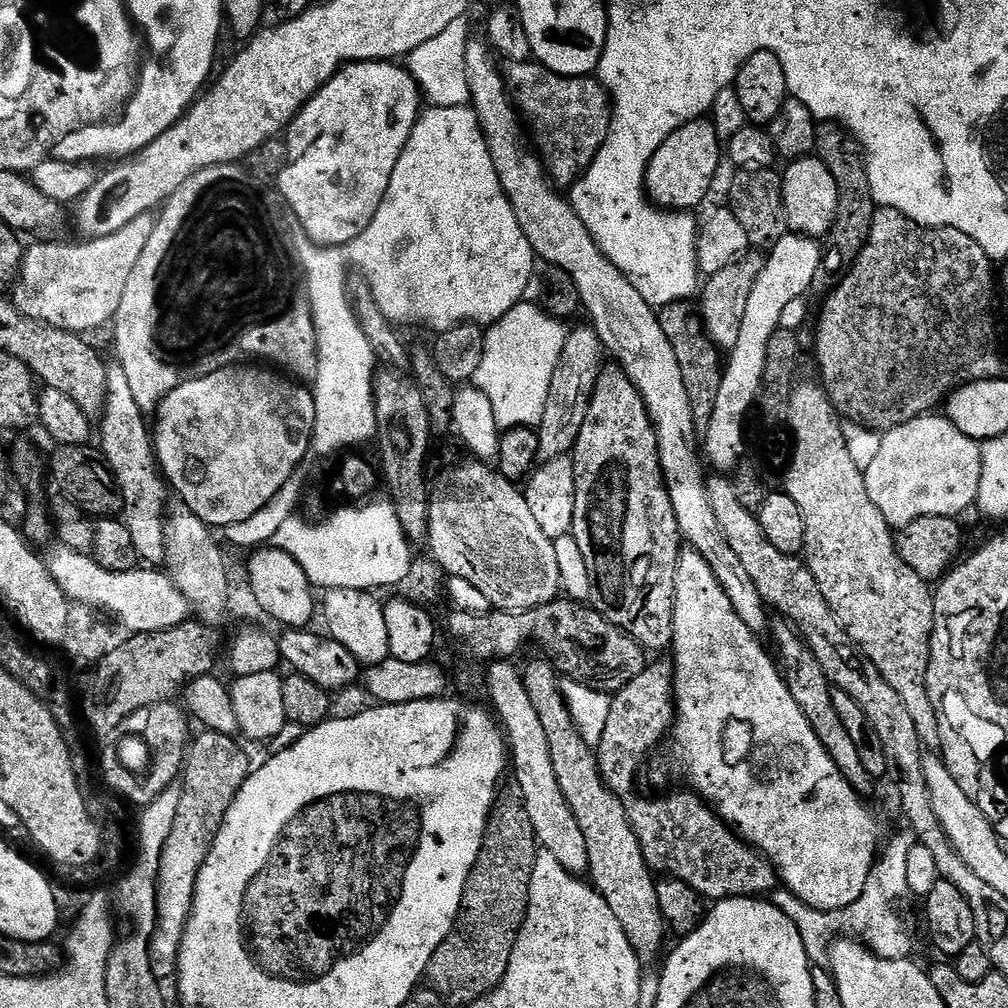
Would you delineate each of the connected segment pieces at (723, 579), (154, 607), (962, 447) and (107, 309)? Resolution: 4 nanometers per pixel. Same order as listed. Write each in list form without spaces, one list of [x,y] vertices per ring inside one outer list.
[[[469,39],[465,47],[463,76],[468,83],[470,107],[480,123],[498,182],[514,210],[514,218],[518,218],[518,226],[522,226],[522,234],[526,234],[526,242],[530,242],[533,253],[543,263],[558,266],[566,270],[570,278],[574,278],[583,311],[592,315],[590,324],[596,329],[603,351],[616,359],[613,361],[623,368],[644,400],[644,408],[656,431],[660,469],[664,471],[668,497],[674,506],[674,518],[687,547],[706,560],[706,566],[710,566],[714,578],[722,590],[726,590],[726,598],[730,598],[730,606],[734,606],[738,618],[746,622],[750,631],[763,633],[763,628],[765,631],[769,627],[770,612],[758,594],[758,586],[750,582],[750,574],[746,574],[738,554],[734,554],[730,542],[726,542],[726,534],[722,534],[718,518],[714,518],[708,497],[705,465],[698,451],[698,429],[690,406],[690,394],[686,394],[686,382],[682,378],[682,366],[674,354],[674,346],[670,346],[666,334],[662,334],[657,309],[648,304],[646,298],[634,290],[627,276],[623,276],[606,259],[600,247],[592,241],[592,235],[586,230],[582,218],[578,218],[571,203],[565,197],[564,200],[560,197],[563,195],[548,179],[540,157],[526,143],[520,113],[508,97],[508,88],[504,85],[504,73],[499,67],[496,69],[492,61],[493,49],[483,39],[480,40]]]
[[[56,546],[46,556],[46,563],[54,582],[67,594],[69,601],[109,612],[117,625],[128,627],[132,634],[161,632],[189,619],[188,599],[163,571],[151,572],[148,569],[151,567],[137,566],[129,572],[111,572],[100,568],[91,556],[83,556],[63,546]]]
[[[929,414],[919,416],[902,426],[894,426],[890,431],[883,433],[878,446],[878,454],[870,466],[863,469],[866,482],[866,494],[870,494],[870,502],[882,510],[882,518],[893,529],[905,528],[914,518],[927,516],[955,516],[970,509],[976,503],[978,482],[982,474],[980,461],[980,444],[970,439],[958,426],[948,421],[947,415]]]
[[[156,212],[138,214],[138,218],[122,226],[122,230],[80,242],[84,244],[36,244],[33,248],[29,247],[24,253],[16,283],[10,289],[13,306],[21,316],[77,334],[89,334],[103,324],[111,325],[115,321],[118,306],[122,306],[122,294],[126,290],[126,282],[130,282],[130,274],[134,274],[134,265],[138,258],[142,258],[142,250],[146,250],[150,234],[154,234],[156,218]]]

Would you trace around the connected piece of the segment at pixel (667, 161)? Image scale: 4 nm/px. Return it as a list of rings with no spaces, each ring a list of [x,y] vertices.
[[[701,118],[683,124],[674,134],[658,146],[650,158],[644,175],[644,191],[648,199],[657,208],[665,210],[696,210],[696,207],[708,196],[712,183],[716,180],[716,171],[722,160],[722,141],[717,136],[711,119]]]

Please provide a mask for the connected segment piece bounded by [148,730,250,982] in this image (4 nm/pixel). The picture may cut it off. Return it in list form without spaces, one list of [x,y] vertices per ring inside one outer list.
[[[207,730],[200,733],[201,736],[197,740],[195,737],[186,748],[178,814],[174,814],[174,826],[170,826],[170,838],[166,838],[156,878],[156,925],[148,943],[148,954],[150,970],[154,970],[154,978],[161,982],[176,976],[182,938],[188,919],[192,917],[196,879],[238,790],[242,790],[250,775],[248,756],[240,749],[238,739]]]

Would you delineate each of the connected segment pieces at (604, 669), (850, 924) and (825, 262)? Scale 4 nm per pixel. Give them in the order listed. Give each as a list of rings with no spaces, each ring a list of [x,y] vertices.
[[[567,598],[551,600],[549,604],[543,604],[537,608],[531,608],[529,612],[502,612],[489,610],[487,612],[458,612],[449,611],[448,632],[469,652],[477,656],[483,662],[491,662],[497,658],[516,658],[516,655],[527,646],[528,640],[536,640],[541,648],[543,659],[550,661],[561,677],[569,680],[577,680],[579,684],[585,684],[591,688],[597,688],[599,692],[614,694],[630,678],[638,678],[642,674],[646,663],[645,649],[634,638],[626,635],[621,628],[615,628],[612,623],[605,620],[602,614],[598,614],[590,606],[581,606]]]
[[[901,830],[892,841],[883,845],[878,859],[872,866],[872,873],[858,898],[850,906],[839,912],[818,912],[807,908],[798,897],[793,896],[787,888],[780,886],[771,893],[770,903],[798,926],[798,934],[802,934],[802,942],[806,946],[806,954],[813,965],[820,966],[827,961],[828,950],[833,940],[841,934],[851,934],[859,938],[874,953],[883,960],[907,960],[913,954],[912,940],[896,913],[896,896],[905,895],[906,889],[906,854],[910,846],[916,844],[916,835],[907,830]]]
[[[820,122],[816,126],[816,151],[821,162],[830,170],[834,183],[838,185],[838,214],[836,224],[826,237],[826,243],[832,247],[832,252],[825,251],[822,256],[822,266],[816,271],[817,289],[828,290],[833,287],[834,278],[839,277],[855,260],[860,247],[870,234],[872,216],[877,210],[877,204],[870,194],[868,171],[864,165],[864,153],[847,128],[835,122]]]

